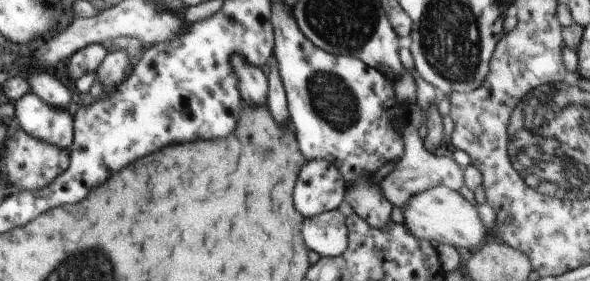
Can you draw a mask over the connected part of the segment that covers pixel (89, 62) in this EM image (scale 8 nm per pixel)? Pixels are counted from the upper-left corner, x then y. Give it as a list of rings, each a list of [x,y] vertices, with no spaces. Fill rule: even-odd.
[[[95,43],[87,45],[71,55],[64,70],[68,83],[75,83],[86,73],[94,73],[108,52],[104,45]]]

